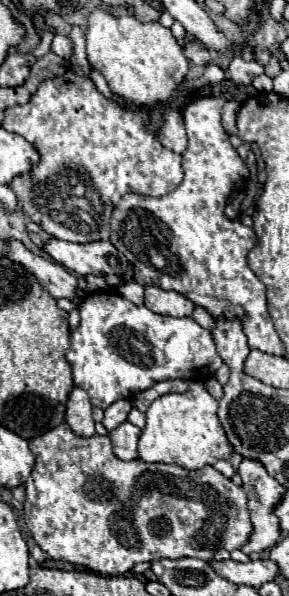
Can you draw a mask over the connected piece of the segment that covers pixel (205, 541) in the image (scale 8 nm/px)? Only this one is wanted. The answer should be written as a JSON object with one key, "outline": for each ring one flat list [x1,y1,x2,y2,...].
{"outline":[[62,422,60,426,56,426,54,430,48,430,42,436,36,436,30,440,30,450,36,456,36,464,32,468,30,478,24,482,26,488,26,502,24,502,24,520,26,526,32,534,32,538,36,540,36,544,42,548,42,552,52,558,52,560,64,560,64,562,72,562,72,564,80,564,86,566,98,574,104,576,120,576,126,574,128,570,132,570,136,564,140,562,152,562,152,560,162,560,162,558,202,558,206,562,212,560,214,552,224,548,228,552,232,550,240,550,252,534,252,522,250,522,250,510,248,510,248,496,244,492,242,486,236,486,230,478,222,476,218,470,214,470,212,466,204,466,202,470,186,470,182,466,170,466,170,464,148,464,144,460,130,460,124,462,120,458,116,458,116,454,112,452,112,442,110,436,98,436,94,434,92,438,82,438,78,434,72,432,72,428]]}

